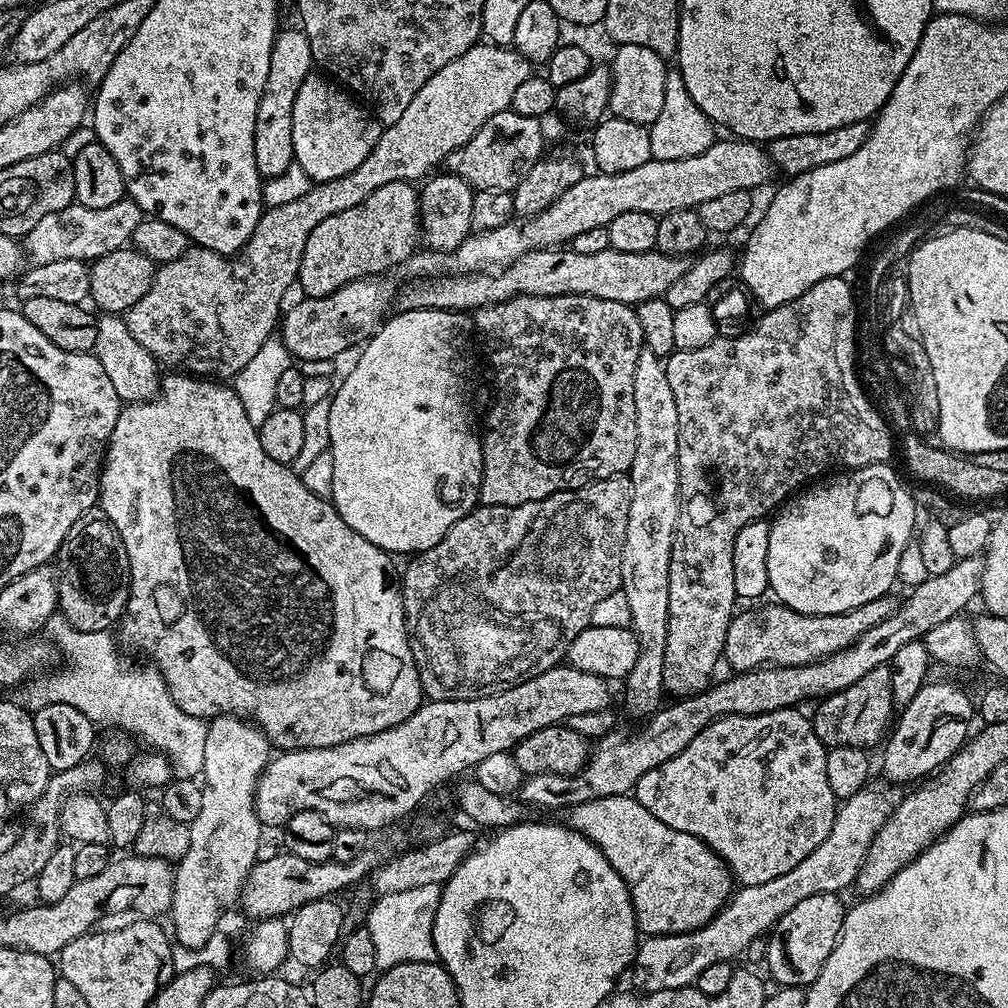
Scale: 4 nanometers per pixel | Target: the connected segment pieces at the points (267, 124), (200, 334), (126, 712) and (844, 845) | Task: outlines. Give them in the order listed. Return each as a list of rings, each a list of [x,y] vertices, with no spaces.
[[[281,27],[274,38],[270,54],[270,70],[266,74],[266,86],[258,101],[258,114],[254,118],[254,162],[258,162],[258,174],[262,178],[277,176],[295,161],[294,154],[294,98],[298,98],[298,86],[313,75],[314,61],[310,50],[310,38],[299,27]]]
[[[477,42],[473,48],[466,50],[466,54],[454,58],[454,62],[446,62],[446,66],[442,66],[442,70],[438,70],[438,74],[434,74],[434,78],[430,78],[430,82],[426,82],[426,86],[422,86],[414,98],[410,98],[410,106],[402,110],[402,118],[381,131],[374,150],[370,150],[370,158],[366,158],[358,170],[337,180],[313,183],[312,189],[302,194],[302,198],[294,198],[294,202],[273,208],[265,207],[264,213],[258,218],[258,226],[254,226],[254,234],[250,234],[250,242],[246,242],[244,249],[233,257],[192,246],[173,261],[161,263],[156,269],[150,290],[146,290],[146,294],[142,294],[142,298],[138,298],[138,302],[134,302],[134,306],[130,306],[126,313],[134,342],[138,342],[138,346],[145,348],[161,365],[169,364],[172,367],[169,369],[204,374],[207,368],[216,368],[217,377],[235,378],[242,366],[246,366],[246,362],[258,354],[258,346],[262,346],[262,342],[269,340],[277,331],[285,307],[284,295],[297,283],[302,250],[306,250],[306,238],[310,238],[310,230],[314,230],[318,222],[326,222],[326,218],[334,218],[334,214],[342,214],[342,210],[358,206],[358,202],[374,194],[378,186],[386,186],[386,182],[423,181],[433,171],[431,168],[435,164],[443,165],[451,152],[466,146],[466,142],[470,142],[470,138],[474,138],[474,134],[478,134],[478,130],[490,118],[494,118],[494,114],[509,111],[517,87],[533,72],[533,65],[515,48],[487,42]]]
[[[63,614],[49,618],[46,632],[59,655],[60,652],[64,655],[64,669],[37,675],[19,689],[19,703],[29,712],[34,713],[47,704],[69,704],[74,710],[82,710],[93,724],[109,724],[109,729],[123,730],[137,741],[145,740],[155,751],[163,752],[177,777],[203,773],[209,721],[186,714],[186,710],[170,698],[170,690],[154,666],[135,668],[120,657],[111,631],[80,632],[70,626]]]
[[[891,782],[879,783],[868,783],[862,790],[858,790],[858,794],[837,807],[834,826],[822,846],[802,858],[802,862],[798,862],[790,874],[762,882],[762,886],[737,887],[722,911],[701,928],[665,936],[644,936],[636,945],[636,958],[630,969],[630,977],[640,987],[637,989],[644,994],[691,989],[702,970],[708,969],[713,962],[735,961],[735,956],[742,955],[751,946],[752,940],[771,933],[776,923],[790,914],[798,902],[814,894],[840,894],[843,888],[851,889],[870,850],[870,842],[874,842],[878,830],[882,830],[902,799],[901,789],[897,785]]]

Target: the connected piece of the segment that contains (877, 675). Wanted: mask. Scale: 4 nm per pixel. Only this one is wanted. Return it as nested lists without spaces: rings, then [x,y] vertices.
[[[883,664],[870,670],[870,674],[858,678],[854,686],[846,686],[846,690],[823,697],[816,706],[816,713],[811,713],[810,716],[812,729],[814,734],[818,734],[825,748],[858,746],[865,750],[872,750],[876,743],[879,745],[885,739],[894,720],[891,667]]]

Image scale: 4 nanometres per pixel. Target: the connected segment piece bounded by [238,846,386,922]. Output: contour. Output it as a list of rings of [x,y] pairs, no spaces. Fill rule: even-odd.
[[[369,846],[361,857],[345,864],[334,859],[326,862],[306,862],[306,858],[298,858],[287,850],[281,852],[281,856],[272,856],[269,860],[257,859],[250,870],[248,881],[240,891],[238,904],[239,907],[244,907],[249,921],[284,918],[306,906],[306,902],[337,897],[338,892],[354,887],[359,880],[367,881],[386,858],[383,850],[376,846]]]

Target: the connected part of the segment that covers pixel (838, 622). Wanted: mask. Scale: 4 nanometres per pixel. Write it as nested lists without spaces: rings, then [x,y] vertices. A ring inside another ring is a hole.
[[[889,594],[874,598],[874,602],[866,602],[866,606],[825,616],[807,616],[790,610],[779,602],[745,607],[748,608],[745,612],[737,611],[733,615],[726,630],[723,659],[726,664],[728,660],[733,673],[754,672],[765,666],[785,668],[813,664],[830,654],[838,654],[838,650],[846,650],[854,642],[858,642],[858,638],[862,638],[866,630],[874,630],[878,622],[886,622],[886,618],[894,615],[898,607],[898,600],[894,597],[895,595]]]

